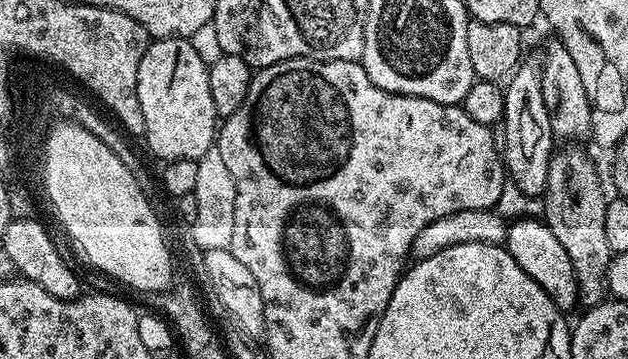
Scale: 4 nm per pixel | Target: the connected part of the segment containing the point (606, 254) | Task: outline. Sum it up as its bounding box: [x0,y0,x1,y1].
[544,147,612,306]

